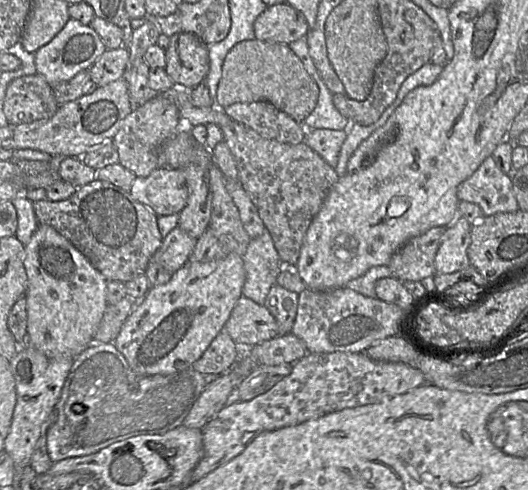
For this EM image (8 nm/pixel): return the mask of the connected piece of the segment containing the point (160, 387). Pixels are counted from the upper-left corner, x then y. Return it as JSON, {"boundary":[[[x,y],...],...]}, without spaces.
{"boundary":[[[93,342],[79,356],[63,384],[60,398],[47,426],[47,452],[53,463],[73,457],[87,456],[107,446],[141,435],[166,433],[180,426],[204,390],[209,378],[187,368],[171,375],[140,375],[129,366],[114,342]]]}

